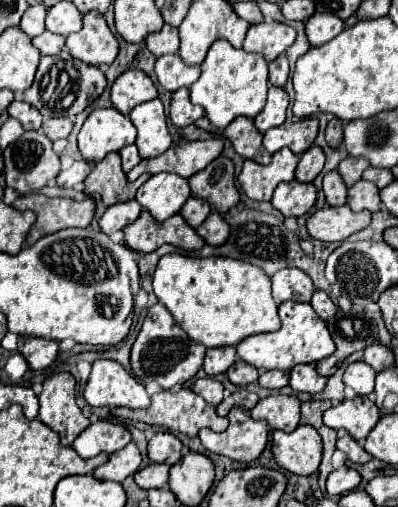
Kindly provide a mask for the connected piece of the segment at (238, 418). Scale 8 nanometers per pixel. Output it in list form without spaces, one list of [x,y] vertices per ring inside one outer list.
[[[233,407],[227,415],[229,427],[223,433],[215,433],[211,429],[201,429],[199,439],[203,447],[211,453],[225,455],[235,461],[255,461],[267,445],[269,431],[265,421],[251,419],[249,411],[241,407]]]

